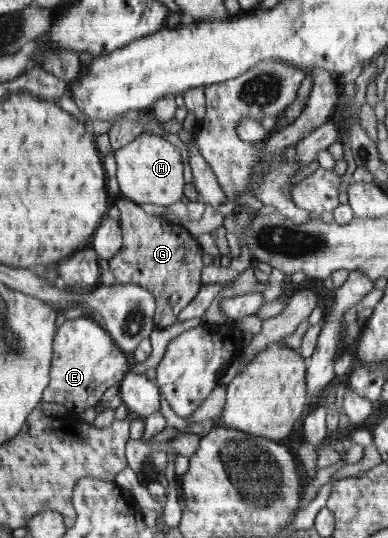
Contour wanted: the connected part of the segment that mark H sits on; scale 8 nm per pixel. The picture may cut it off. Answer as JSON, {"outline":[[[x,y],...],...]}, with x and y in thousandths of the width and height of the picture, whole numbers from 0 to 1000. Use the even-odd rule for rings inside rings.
{"outline":[[[366,249],[296,281],[307,364],[356,381],[392,377],[433,383],[474,362],[474,305],[464,281],[407,251]]]}

